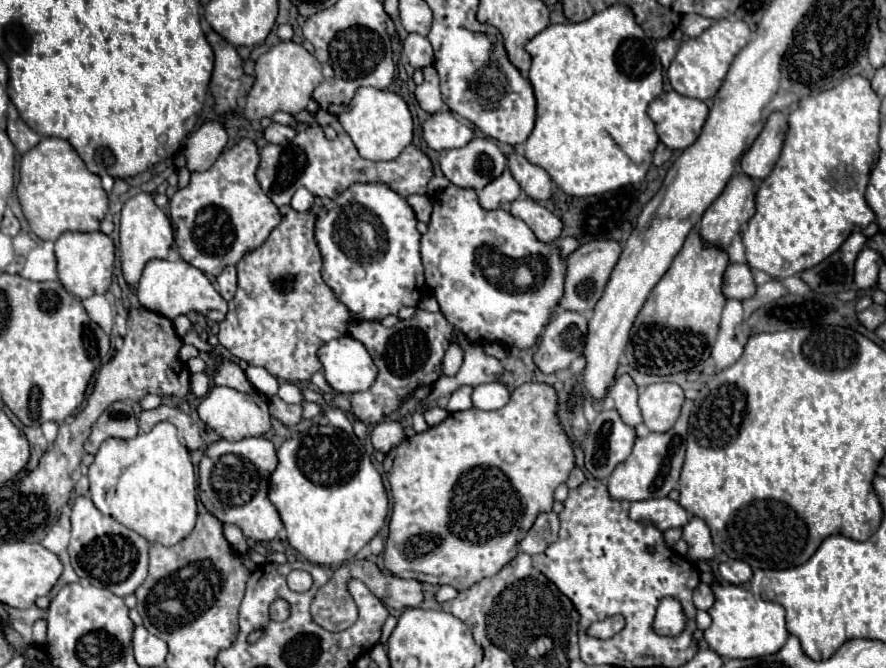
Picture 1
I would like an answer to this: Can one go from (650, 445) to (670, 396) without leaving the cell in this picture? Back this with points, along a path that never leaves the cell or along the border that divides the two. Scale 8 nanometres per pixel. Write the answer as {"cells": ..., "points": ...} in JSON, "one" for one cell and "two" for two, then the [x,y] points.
{"cells":"two","points":[[647,432],[663,433],[667,432],[667,430],[670,430],[675,425],[675,422],[678,420],[684,401],[686,399]]}

